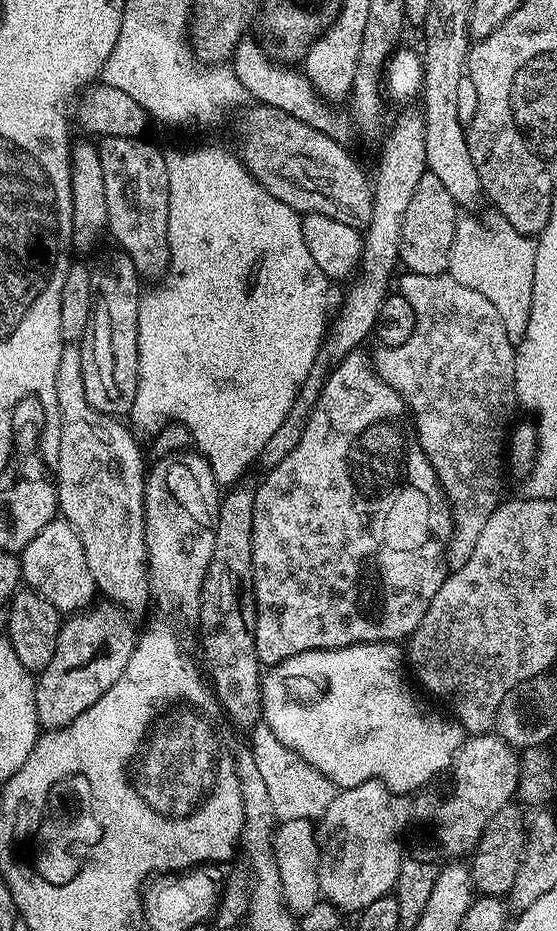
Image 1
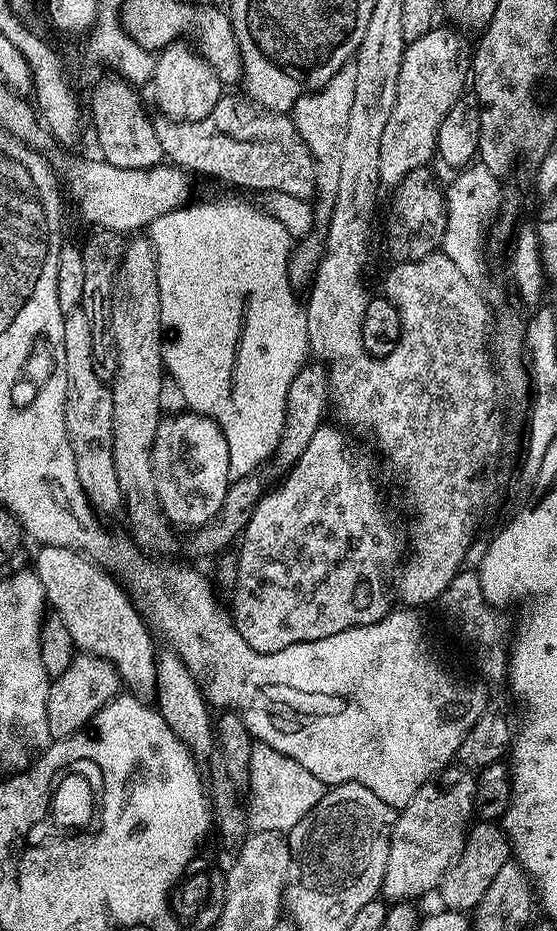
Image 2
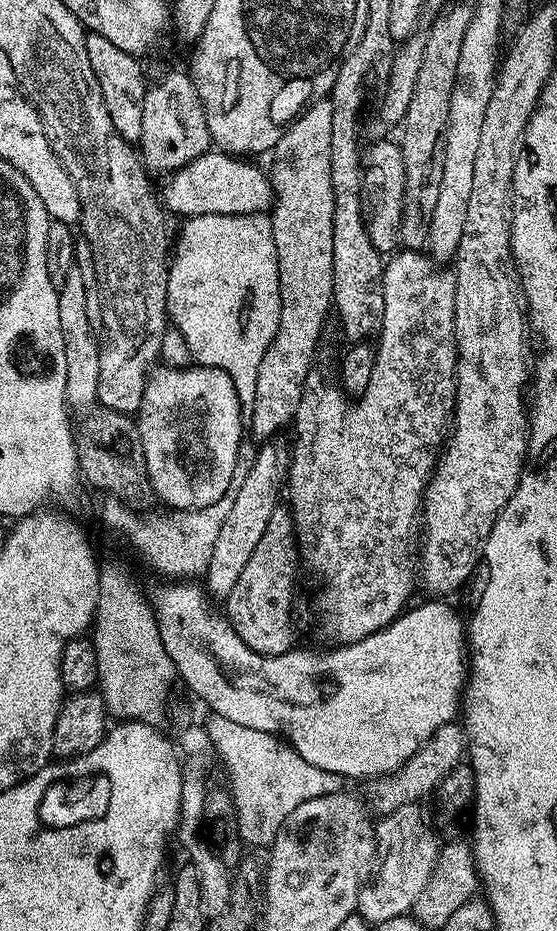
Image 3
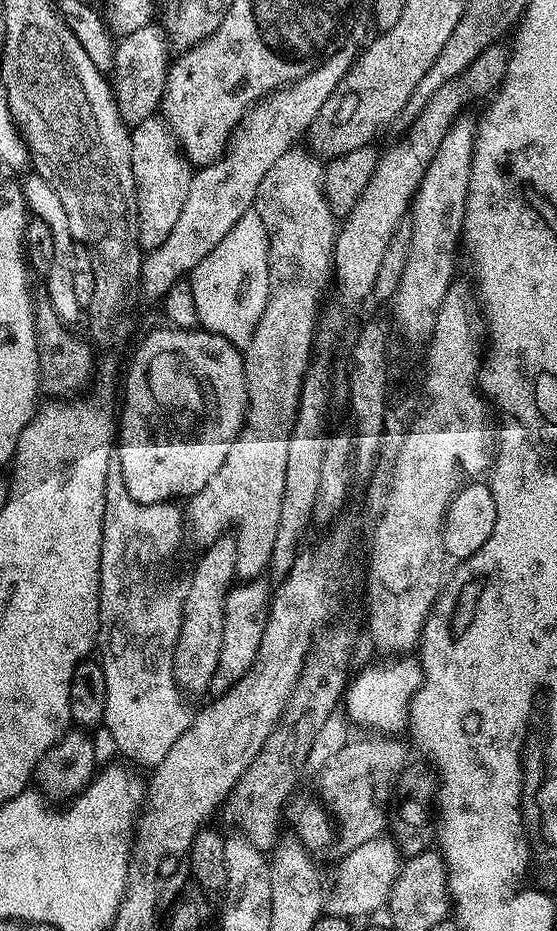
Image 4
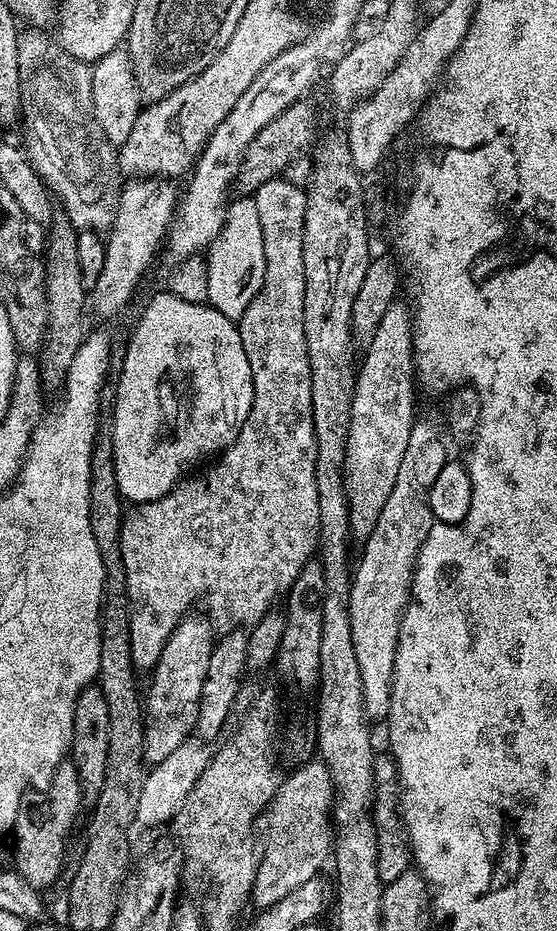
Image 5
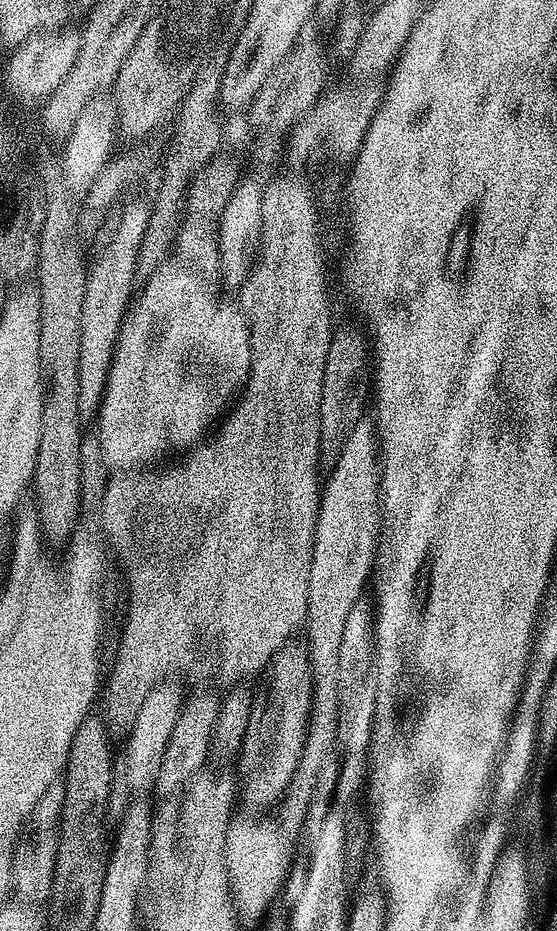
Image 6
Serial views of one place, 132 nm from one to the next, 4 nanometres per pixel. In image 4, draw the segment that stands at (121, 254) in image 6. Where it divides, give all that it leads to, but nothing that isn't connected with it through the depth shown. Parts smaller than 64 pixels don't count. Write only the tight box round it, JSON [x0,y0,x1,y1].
[130,119,193,250]

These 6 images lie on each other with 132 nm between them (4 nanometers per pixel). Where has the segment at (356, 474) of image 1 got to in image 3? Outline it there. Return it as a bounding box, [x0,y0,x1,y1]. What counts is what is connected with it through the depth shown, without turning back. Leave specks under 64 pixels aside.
[226,506,298,654]

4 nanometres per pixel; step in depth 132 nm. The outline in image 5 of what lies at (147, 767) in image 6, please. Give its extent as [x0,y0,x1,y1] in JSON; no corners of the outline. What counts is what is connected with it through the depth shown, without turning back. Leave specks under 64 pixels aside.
[144,614,214,766]

